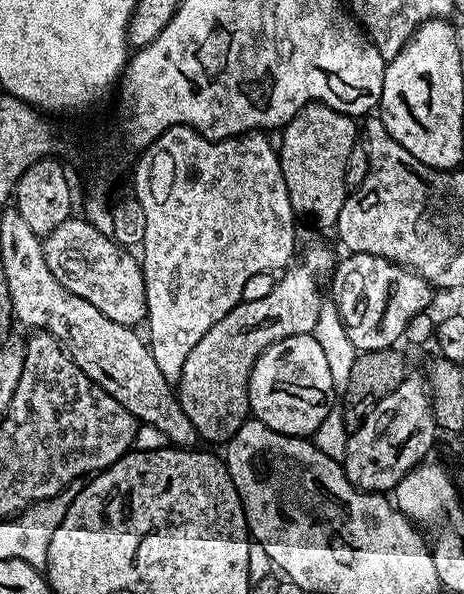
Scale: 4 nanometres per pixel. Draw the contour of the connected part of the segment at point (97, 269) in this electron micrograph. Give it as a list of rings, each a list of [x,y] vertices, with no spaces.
[[[83,218],[60,222],[42,241],[44,259],[56,282],[79,298],[92,302],[113,322],[134,328],[146,319],[146,291],[139,257],[121,248],[116,239],[105,236]]]

